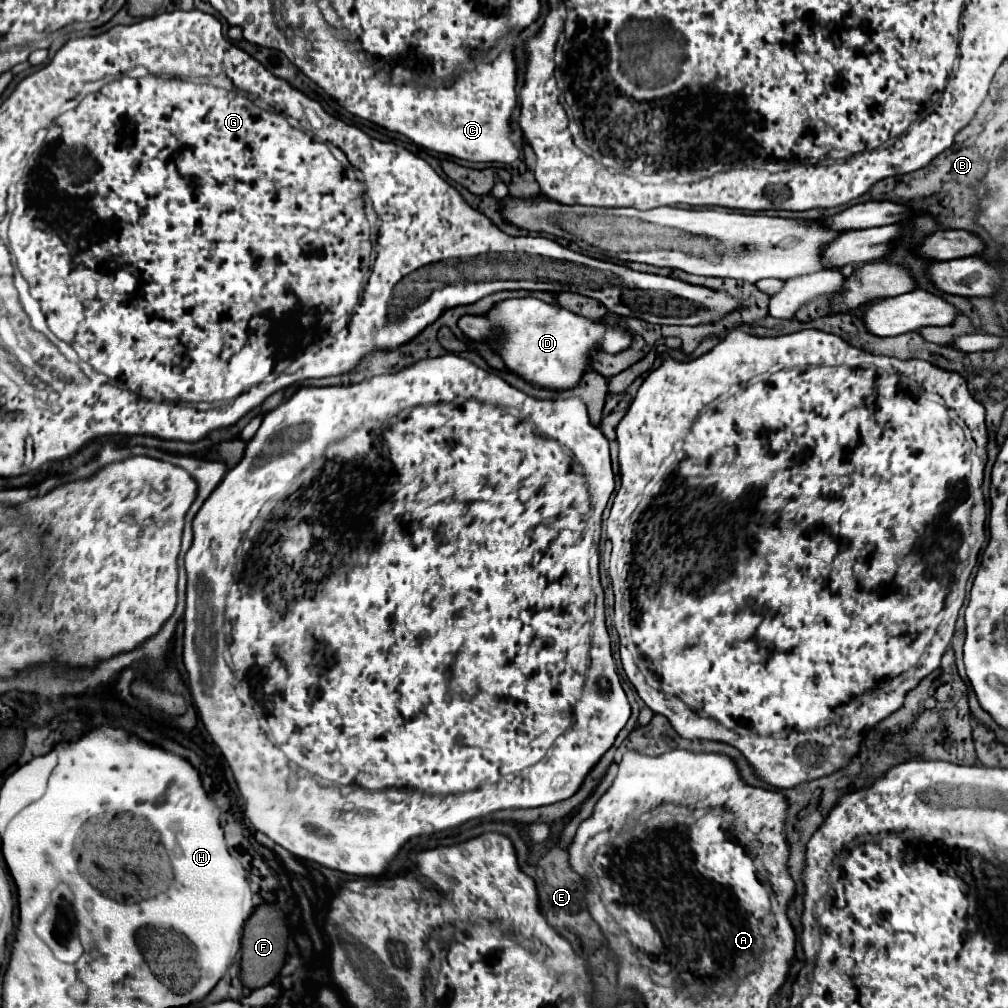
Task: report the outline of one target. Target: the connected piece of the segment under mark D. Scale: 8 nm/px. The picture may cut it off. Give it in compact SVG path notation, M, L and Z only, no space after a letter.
M534 296L502 300L486 314L464 314L458 320L458 328L470 340L490 344L510 372L546 390L572 390L580 386L594 350L618 354L632 346L634 336L634 330L618 324L618 316L608 314L600 320L592 320Z

